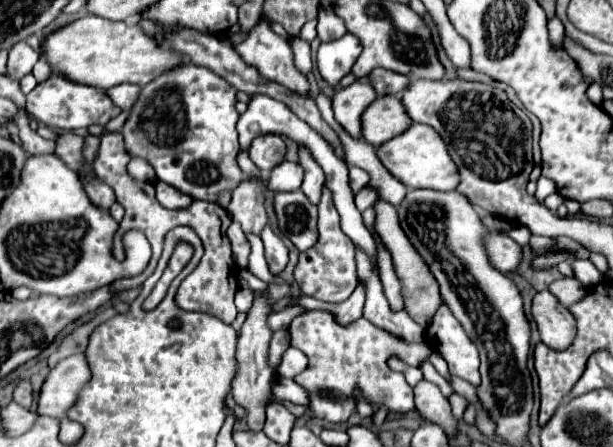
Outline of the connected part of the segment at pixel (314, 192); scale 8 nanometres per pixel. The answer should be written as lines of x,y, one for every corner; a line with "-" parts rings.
298,145
298,163
304,167
304,183
302,183
302,191
306,193
306,197
316,205
318,197
322,195
322,185
324,185
324,171
322,167
316,163
316,159
310,155
310,151
302,145

